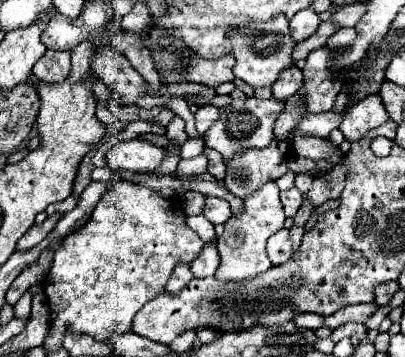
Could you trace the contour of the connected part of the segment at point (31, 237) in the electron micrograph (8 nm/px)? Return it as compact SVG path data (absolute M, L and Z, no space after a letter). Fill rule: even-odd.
M53 215L53 217L47 217L45 223L29 227L29 231L17 241L17 251L21 251L21 249L31 249L31 247L35 247L37 243L41 243L41 239L45 239L45 235L55 227L55 223L57 223L59 217L61 217L61 215Z

